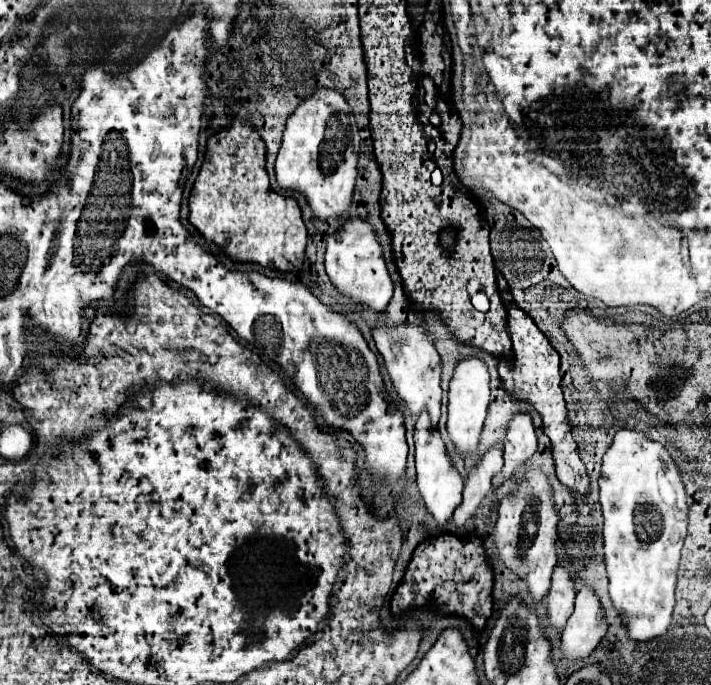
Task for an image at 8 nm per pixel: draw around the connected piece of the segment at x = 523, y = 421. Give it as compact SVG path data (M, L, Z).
M515 415L505 437L505 467L495 479L511 479L537 453L535 427L529 415Z

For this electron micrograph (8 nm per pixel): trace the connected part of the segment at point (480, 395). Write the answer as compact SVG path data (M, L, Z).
M469 357L457 365L451 385L449 385L447 431L449 431L449 437L451 437L459 457L463 457L463 459L477 455L479 435L481 435L483 421L487 415L487 403L489 403L489 371L481 359Z

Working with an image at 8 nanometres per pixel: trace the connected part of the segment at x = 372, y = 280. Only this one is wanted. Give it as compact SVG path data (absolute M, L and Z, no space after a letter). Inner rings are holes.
M349 219L341 225L341 229L327 241L325 269L333 287L343 297L349 297L351 301L379 313L387 309L387 303L393 297L393 281L387 273L377 235L373 233L373 227L369 223L361 219Z

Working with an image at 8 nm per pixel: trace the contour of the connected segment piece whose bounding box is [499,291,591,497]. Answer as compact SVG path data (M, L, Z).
M509 291L503 295L505 307L507 307L507 331L513 341L513 357L509 361L501 359L499 361L499 377L509 395L517 401L529 403L543 419L543 431L551 439L553 445L553 459L555 459L555 471L557 479L571 489L577 497L587 497L589 495L589 485L591 479L587 475L585 463L581 461L581 453L577 449L577 443L573 439L571 423L567 419L567 403L563 399L563 389L561 389L561 373L559 373L559 353L553 349L549 339L537 329L533 319L521 311L515 303Z

